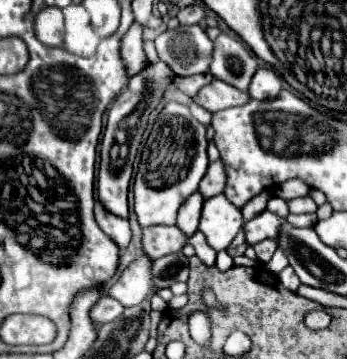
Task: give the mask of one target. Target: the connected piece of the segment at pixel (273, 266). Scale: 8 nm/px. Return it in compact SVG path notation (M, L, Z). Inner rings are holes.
M280 249L274 253L274 257L264 265L270 273L280 273L284 267L288 265L288 259L284 257L284 253L280 253Z

